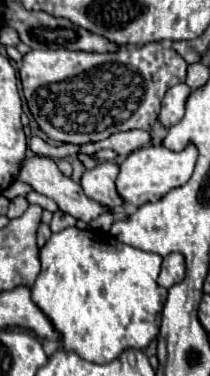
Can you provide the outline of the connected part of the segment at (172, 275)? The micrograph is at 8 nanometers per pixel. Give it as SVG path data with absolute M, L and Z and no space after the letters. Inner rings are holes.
M180 253L166 255L164 261L162 261L162 271L160 271L160 277L158 277L158 285L168 289L168 287L180 283L184 279L184 273L186 273L184 255L180 255Z

